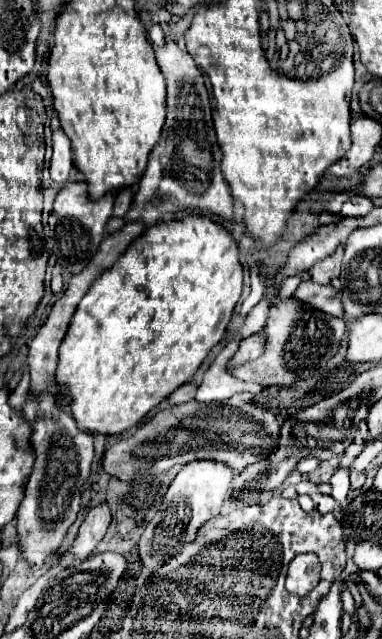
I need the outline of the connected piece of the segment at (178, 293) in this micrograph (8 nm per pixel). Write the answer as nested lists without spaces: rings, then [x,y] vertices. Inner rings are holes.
[[[186,214],[180,220],[162,220],[154,226],[150,226],[148,230],[144,230],[144,234],[140,234],[140,238],[136,238],[136,242],[132,242],[132,246],[128,246],[128,250],[120,256],[120,262],[116,262],[116,266],[108,268],[106,274],[102,274],[100,280],[96,280],[96,284],[92,284],[88,294],[78,304],[74,318],[70,322],[70,328],[62,340],[56,380],[60,384],[60,390],[66,396],[72,396],[70,408],[72,408],[72,416],[76,418],[78,426],[92,434],[120,434],[120,432],[136,426],[154,406],[158,406],[164,398],[168,398],[178,386],[190,382],[192,376],[196,374],[196,370],[200,368],[202,360],[208,356],[210,348],[214,344],[218,344],[226,332],[234,306],[242,294],[242,272],[244,272],[244,268],[240,264],[240,248],[238,248],[236,238],[210,216]]]

